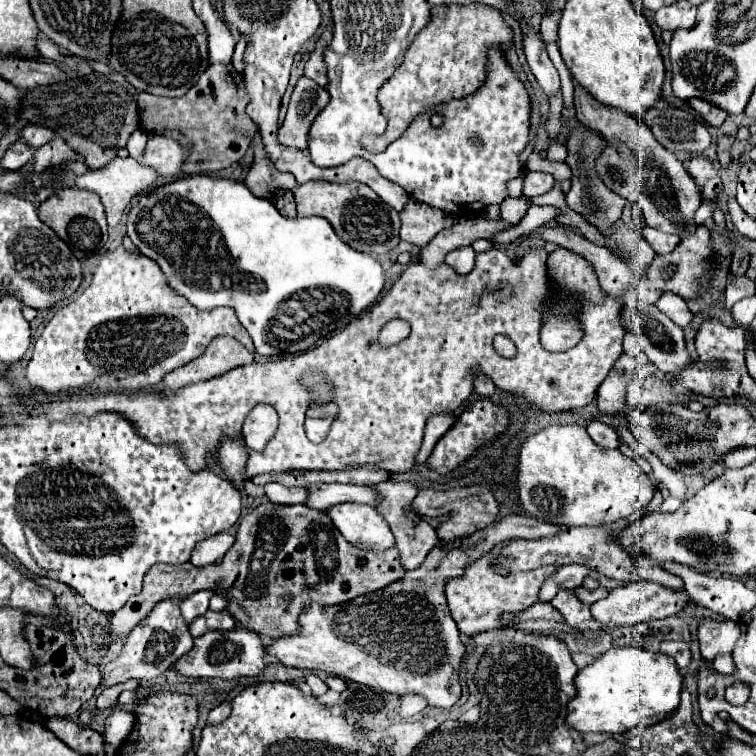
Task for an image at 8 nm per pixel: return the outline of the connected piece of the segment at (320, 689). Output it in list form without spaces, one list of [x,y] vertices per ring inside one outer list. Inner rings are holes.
[[[316,674],[308,676],[308,678],[306,678],[306,684],[312,688],[312,694],[314,694],[314,696],[322,696],[322,694],[328,692],[326,682],[324,682],[320,676],[316,676]]]

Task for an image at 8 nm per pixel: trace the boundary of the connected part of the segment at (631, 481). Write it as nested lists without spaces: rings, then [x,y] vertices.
[[[576,424],[566,426],[548,426],[536,436],[528,438],[520,450],[520,466],[518,466],[518,482],[520,482],[520,500],[524,510],[544,522],[552,522],[556,526],[608,526],[616,520],[630,518],[640,512],[654,496],[654,482],[650,476],[620,450],[600,448],[592,442],[586,428]]]

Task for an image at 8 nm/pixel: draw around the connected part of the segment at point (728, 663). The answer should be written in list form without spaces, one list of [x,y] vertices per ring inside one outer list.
[[[722,654],[722,656],[716,656],[712,666],[720,672],[720,674],[732,674],[734,672],[734,662],[732,662],[732,656],[728,654]]]

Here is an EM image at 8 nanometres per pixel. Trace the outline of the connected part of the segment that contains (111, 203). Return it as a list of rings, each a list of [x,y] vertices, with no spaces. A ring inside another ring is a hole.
[[[114,158],[108,166],[100,168],[100,170],[86,170],[86,174],[76,176],[76,188],[84,188],[90,192],[96,192],[102,198],[102,204],[106,208],[106,216],[108,216],[108,226],[116,226],[124,214],[124,208],[130,204],[130,200],[134,196],[138,196],[140,192],[144,194],[154,182],[156,182],[158,174],[156,170],[148,168],[148,166],[140,166],[138,160],[134,158]]]

